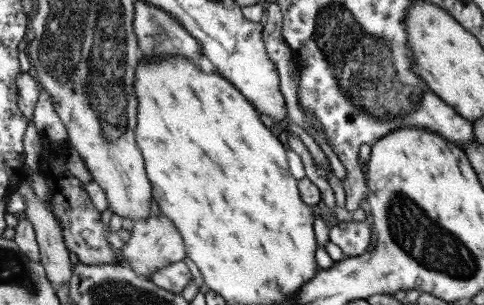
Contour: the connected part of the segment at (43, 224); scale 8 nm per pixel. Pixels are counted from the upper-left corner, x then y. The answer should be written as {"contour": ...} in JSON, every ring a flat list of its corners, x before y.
{"contour":[[23,182,16,191,27,200,26,217,36,229,37,239,43,266,46,268,50,282,59,287,73,277,74,266,71,265,71,255,67,249,63,226,46,202,37,199,33,189]]}

